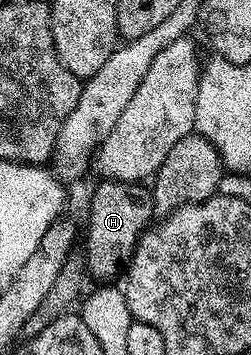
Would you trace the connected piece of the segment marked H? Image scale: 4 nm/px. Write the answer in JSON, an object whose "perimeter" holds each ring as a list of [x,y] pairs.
{"perimeter":[[[102,179],[93,192],[93,205],[89,208],[89,225],[84,225],[84,271],[97,282],[113,282],[133,256],[137,243],[154,219],[153,193],[144,183],[127,180]]]}

